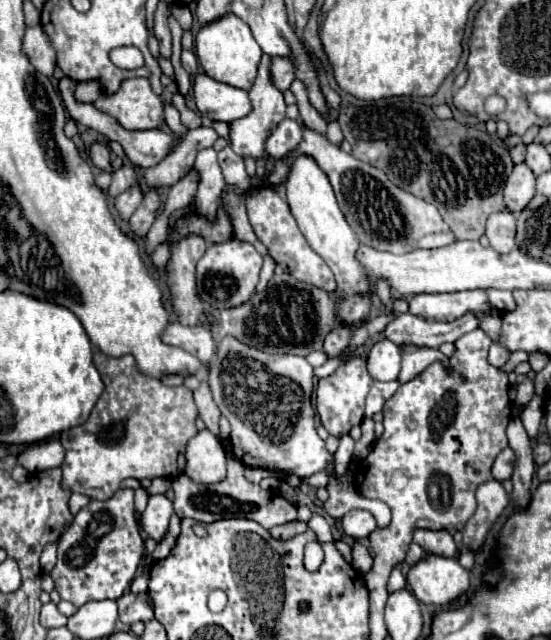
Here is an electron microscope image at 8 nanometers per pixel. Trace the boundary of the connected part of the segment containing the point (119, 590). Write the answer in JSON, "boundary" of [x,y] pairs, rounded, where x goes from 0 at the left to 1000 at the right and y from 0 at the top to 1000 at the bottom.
{"boundary":[[[218,764],[196,783],[163,783],[105,842],[102,883],[91,892],[113,936],[149,948],[160,939],[214,936],[247,902],[261,870],[261,845],[247,827],[243,764]]]}

